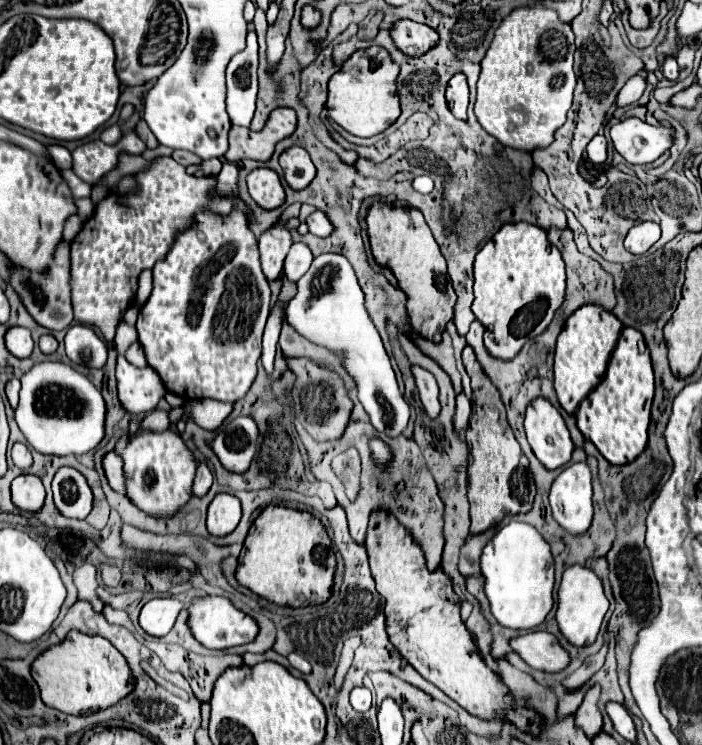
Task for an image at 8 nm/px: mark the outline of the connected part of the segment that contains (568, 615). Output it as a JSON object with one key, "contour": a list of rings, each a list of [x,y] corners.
{"contour":[[[580,564],[566,568],[560,588],[558,588],[556,620],[558,620],[562,634],[568,638],[568,642],[572,642],[574,646],[592,644],[596,640],[596,634],[600,630],[606,610],[608,610],[608,598],[604,596],[602,580],[590,568],[580,566]]]}

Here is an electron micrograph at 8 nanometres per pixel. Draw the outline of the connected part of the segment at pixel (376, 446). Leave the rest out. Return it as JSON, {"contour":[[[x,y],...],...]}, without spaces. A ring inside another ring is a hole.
{"contour":[[[378,438],[370,440],[370,448],[372,448],[372,456],[378,466],[386,466],[390,462],[390,448],[382,440]]]}

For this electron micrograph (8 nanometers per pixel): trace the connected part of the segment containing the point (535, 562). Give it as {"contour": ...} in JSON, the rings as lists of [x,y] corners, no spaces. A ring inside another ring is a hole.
{"contour":[[[526,522],[506,524],[504,528],[500,528],[494,534],[490,544],[486,544],[486,548],[482,552],[480,566],[482,566],[482,576],[486,578],[486,596],[490,600],[492,616],[502,626],[514,628],[514,630],[530,630],[530,628],[536,628],[544,622],[544,618],[548,616],[548,612],[554,606],[554,598],[552,598],[552,590],[554,590],[554,556],[550,552],[548,542],[542,538],[542,534],[538,534],[538,530],[534,530]]]}

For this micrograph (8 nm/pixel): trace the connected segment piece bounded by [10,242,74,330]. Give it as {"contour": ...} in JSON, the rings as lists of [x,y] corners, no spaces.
{"contour":[[[62,242],[54,256],[54,264],[50,272],[38,276],[34,272],[26,272],[24,268],[12,268],[12,286],[20,294],[30,316],[48,330],[66,330],[74,322],[72,300],[70,300],[70,244]]]}

